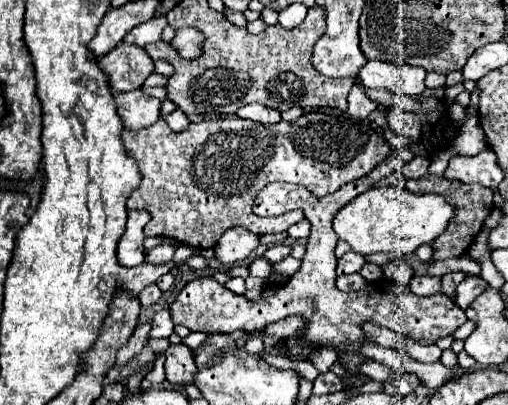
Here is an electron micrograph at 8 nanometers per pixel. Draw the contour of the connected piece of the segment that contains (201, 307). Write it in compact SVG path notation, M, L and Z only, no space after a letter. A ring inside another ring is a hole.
M410 147L404 149L394 149L368 177L356 179L344 189L338 189L336 193L330 193L326 197L312 197L308 189L300 185L290 185L290 183L268 183L256 197L254 201L254 213L256 215L282 215L298 207L304 211L306 219L312 223L312 231L308 237L306 245L306 255L302 259L302 267L298 273L292 275L290 281L286 283L272 283L268 285L260 299L248 301L244 295L236 295L224 285L220 285L214 277L198 277L190 281L176 301L170 305L170 317L176 325L186 325L190 331L202 331L202 333L222 333L222 331L254 331L254 329L264 329L264 325L274 323L276 319L284 319L288 315L306 315L308 317L308 329L306 341L318 343L318 345L330 345L338 351L338 361L352 373L360 375L358 365L364 361L364 357L358 353L360 345L366 343L366 337L360 329L362 323L372 321L376 325L388 327L396 333L407 335L415 341L430 340L436 343L439 338L452 335L462 323L466 323L464 311L444 293L432 295L432 297L418 297L410 293L408 287L392 281L374 281L368 283L360 291L350 291L344 293L340 291L334 281L336 281L336 257L334 257L334 247L336 247L336 233L332 229L332 219L334 215L356 195L368 191L374 183L380 179L400 171L408 161L412 161L414 153ZM316 305L314 313L310 315L310 307Z

